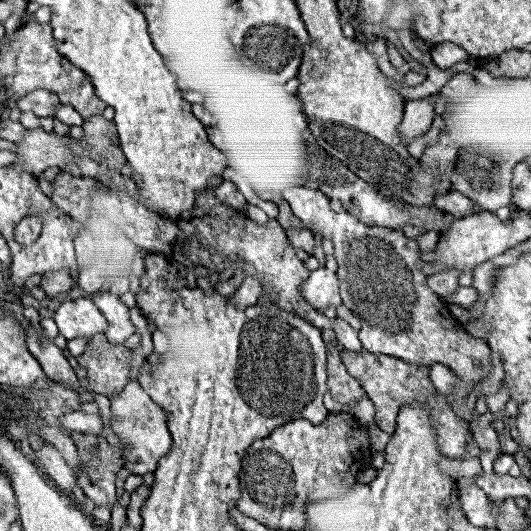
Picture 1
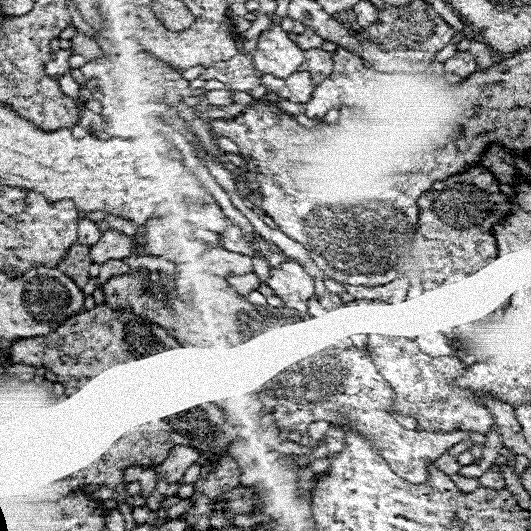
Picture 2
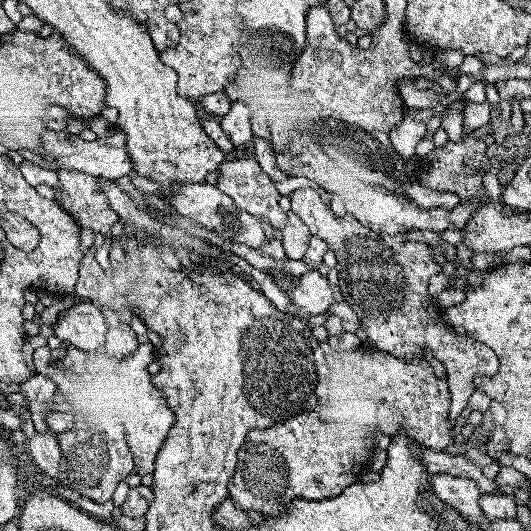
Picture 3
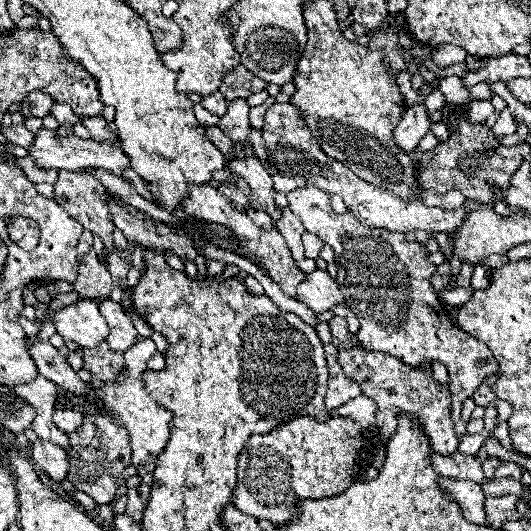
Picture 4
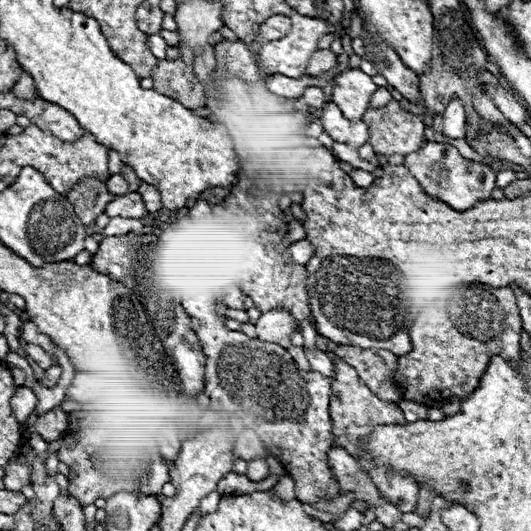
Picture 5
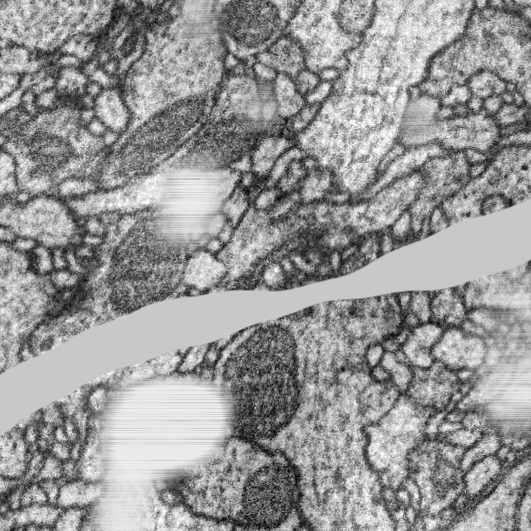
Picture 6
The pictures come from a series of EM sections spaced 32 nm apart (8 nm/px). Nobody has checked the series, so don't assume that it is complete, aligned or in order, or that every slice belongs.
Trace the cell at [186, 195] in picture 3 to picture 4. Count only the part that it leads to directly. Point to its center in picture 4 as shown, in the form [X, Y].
[204, 204]

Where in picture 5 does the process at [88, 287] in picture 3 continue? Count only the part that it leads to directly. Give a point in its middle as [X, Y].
[315, 96]

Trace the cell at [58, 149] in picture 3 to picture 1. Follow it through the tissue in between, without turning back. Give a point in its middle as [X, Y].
[39, 150]

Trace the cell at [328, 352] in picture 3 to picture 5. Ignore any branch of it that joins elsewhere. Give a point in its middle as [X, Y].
[377, 367]

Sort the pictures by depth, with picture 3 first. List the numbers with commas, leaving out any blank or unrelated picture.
3, 2, 4, 6, 1, 5

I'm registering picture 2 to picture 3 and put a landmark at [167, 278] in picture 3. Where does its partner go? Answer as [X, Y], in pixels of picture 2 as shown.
[245, 139]

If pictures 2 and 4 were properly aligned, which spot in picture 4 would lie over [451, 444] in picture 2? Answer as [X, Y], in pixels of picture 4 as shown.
[462, 406]

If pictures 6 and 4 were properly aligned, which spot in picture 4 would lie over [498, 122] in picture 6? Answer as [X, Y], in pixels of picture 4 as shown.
[25, 141]

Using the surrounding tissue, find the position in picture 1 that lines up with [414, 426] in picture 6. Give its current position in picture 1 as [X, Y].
[122, 410]

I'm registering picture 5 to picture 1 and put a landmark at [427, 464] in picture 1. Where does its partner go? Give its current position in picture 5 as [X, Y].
[428, 464]

